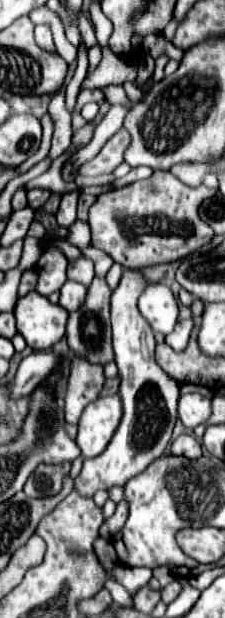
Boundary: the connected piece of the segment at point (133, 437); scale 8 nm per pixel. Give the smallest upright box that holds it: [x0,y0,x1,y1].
[74,269,180,499]

